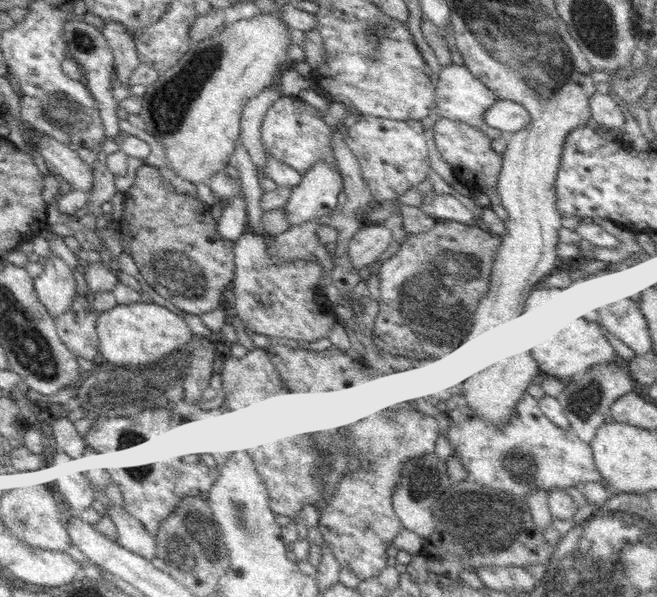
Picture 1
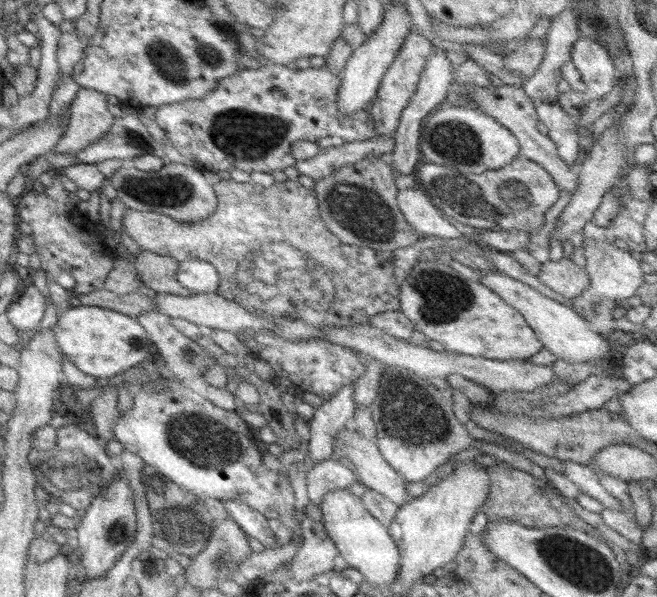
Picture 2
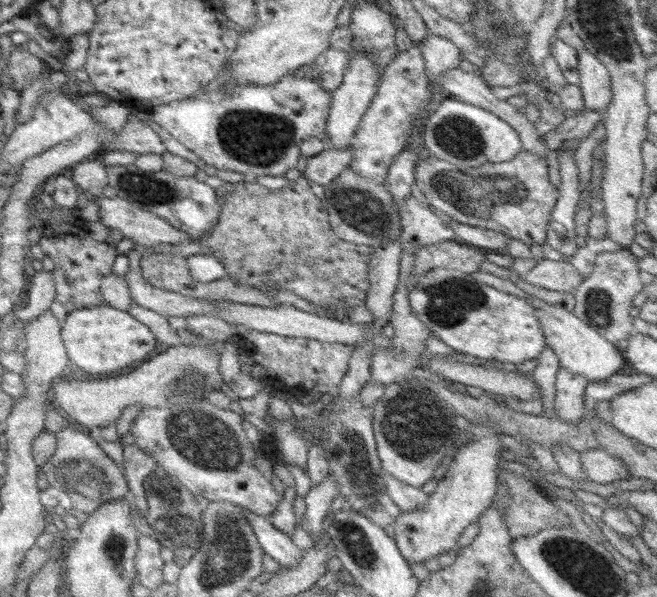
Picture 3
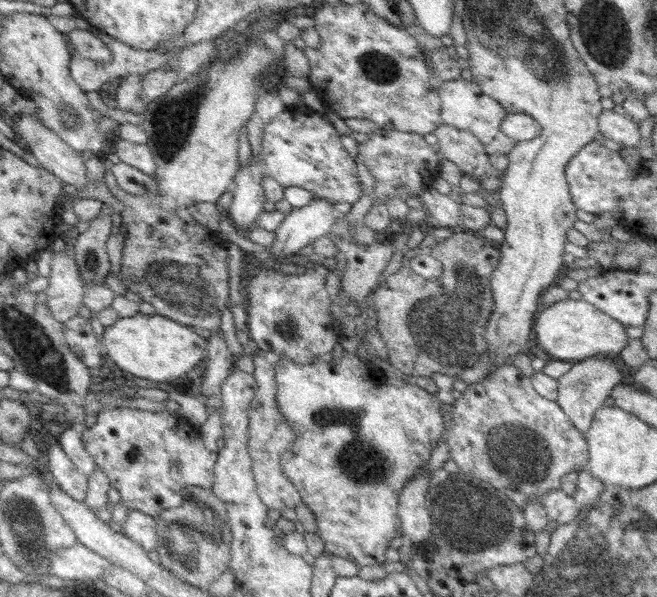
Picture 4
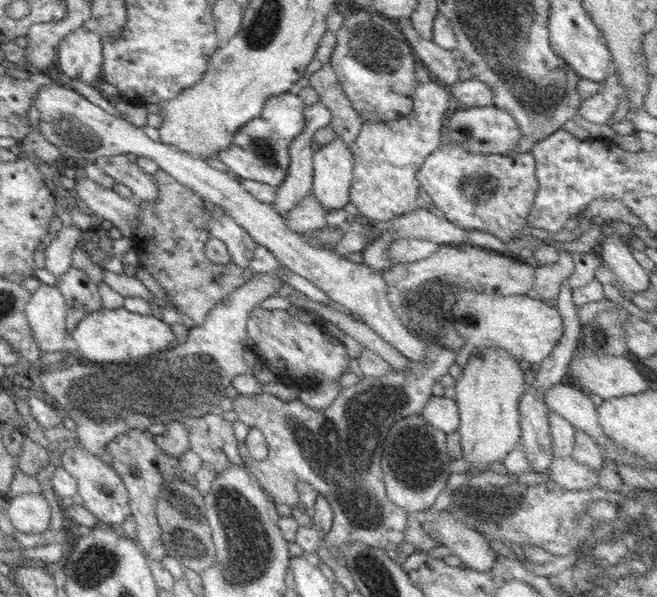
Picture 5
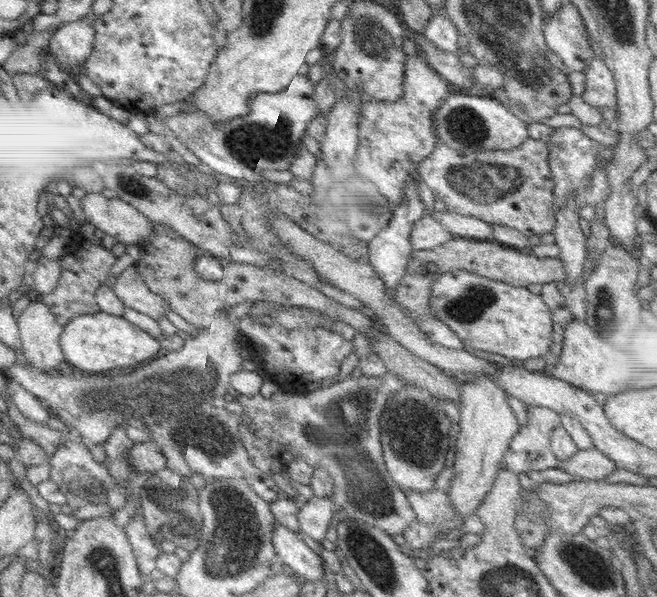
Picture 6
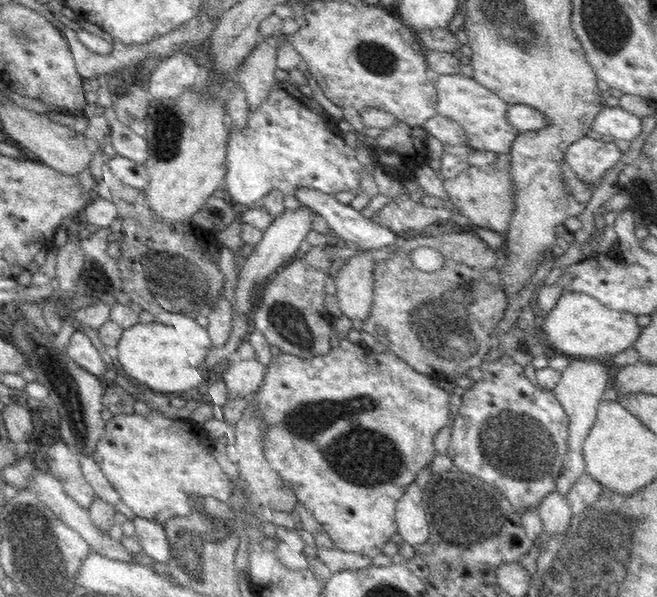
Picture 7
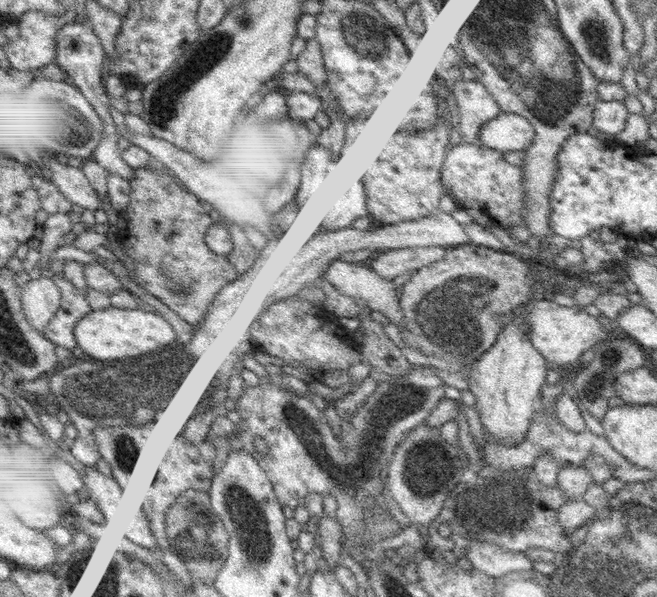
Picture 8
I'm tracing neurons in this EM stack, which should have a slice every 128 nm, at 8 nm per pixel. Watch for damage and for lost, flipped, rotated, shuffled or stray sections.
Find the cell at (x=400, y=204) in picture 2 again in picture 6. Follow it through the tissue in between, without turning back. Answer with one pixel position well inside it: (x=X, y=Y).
(x=426, y=234)

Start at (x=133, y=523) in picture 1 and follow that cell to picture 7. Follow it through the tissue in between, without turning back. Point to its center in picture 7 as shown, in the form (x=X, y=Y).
(x=150, y=535)

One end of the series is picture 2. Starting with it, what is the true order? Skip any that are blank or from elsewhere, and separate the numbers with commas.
2, 3, 6, 5, 8, 1, 4, 7

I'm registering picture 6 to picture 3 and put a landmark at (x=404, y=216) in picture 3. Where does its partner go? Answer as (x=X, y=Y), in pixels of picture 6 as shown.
(x=412, y=213)

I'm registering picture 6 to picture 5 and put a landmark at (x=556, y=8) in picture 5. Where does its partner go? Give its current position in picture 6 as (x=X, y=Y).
(x=556, y=0)

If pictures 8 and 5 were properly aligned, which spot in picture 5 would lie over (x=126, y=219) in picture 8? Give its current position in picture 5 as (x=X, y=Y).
(x=137, y=223)

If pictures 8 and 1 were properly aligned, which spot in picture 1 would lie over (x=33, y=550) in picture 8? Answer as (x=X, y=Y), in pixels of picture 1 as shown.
(x=33, y=567)

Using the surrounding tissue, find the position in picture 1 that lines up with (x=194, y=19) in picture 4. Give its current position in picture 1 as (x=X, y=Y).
(x=190, y=6)

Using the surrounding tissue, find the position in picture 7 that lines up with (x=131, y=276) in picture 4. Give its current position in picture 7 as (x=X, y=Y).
(x=135, y=283)

